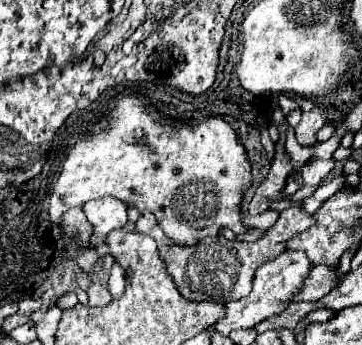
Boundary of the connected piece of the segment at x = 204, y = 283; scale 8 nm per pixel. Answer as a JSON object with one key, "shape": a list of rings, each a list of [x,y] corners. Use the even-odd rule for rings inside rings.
{"shape":[[[289,207],[289,209],[281,211],[277,223],[271,229],[267,229],[265,235],[255,243],[241,243],[241,241],[225,239],[223,235],[217,235],[217,237],[207,237],[191,247],[179,247],[166,237],[160,229],[156,217],[149,211],[145,211],[136,222],[136,230],[146,232],[155,239],[161,259],[167,265],[167,273],[173,277],[179,293],[185,299],[225,303],[229,299],[245,297],[247,291],[251,291],[251,281],[253,281],[255,269],[261,263],[275,259],[279,253],[283,253],[285,241],[289,237],[305,231],[311,225],[313,225],[313,219],[309,213],[305,213],[297,207]]]}

